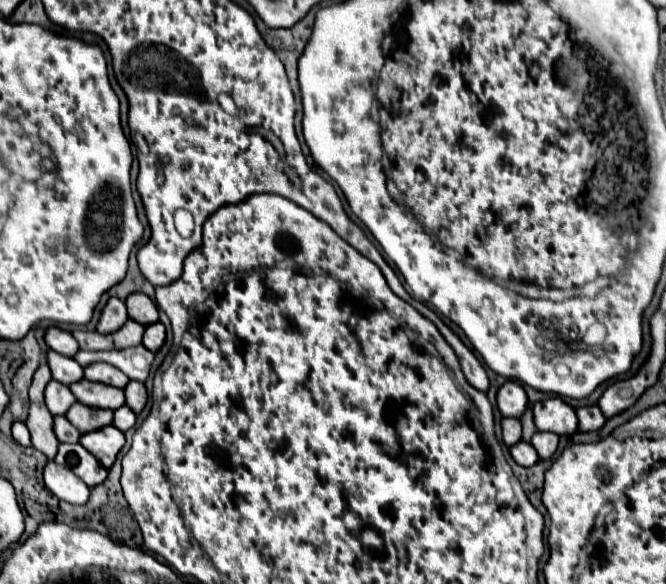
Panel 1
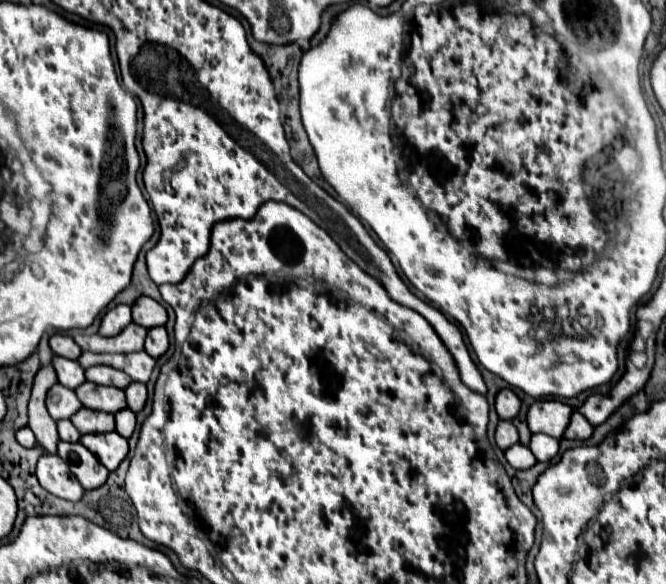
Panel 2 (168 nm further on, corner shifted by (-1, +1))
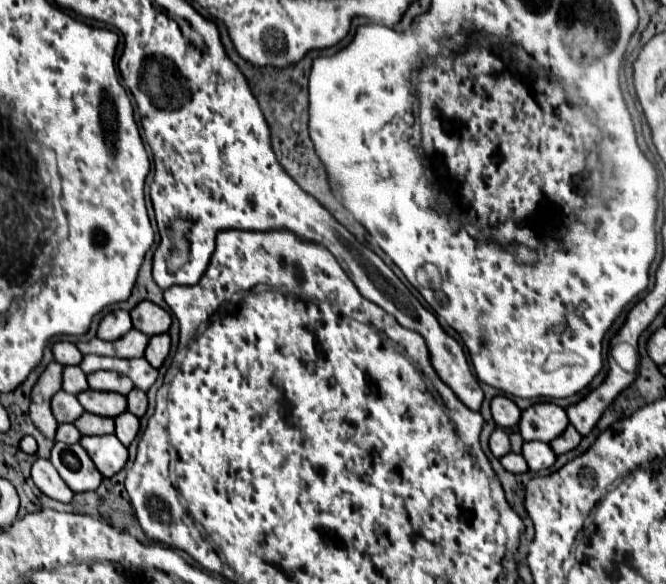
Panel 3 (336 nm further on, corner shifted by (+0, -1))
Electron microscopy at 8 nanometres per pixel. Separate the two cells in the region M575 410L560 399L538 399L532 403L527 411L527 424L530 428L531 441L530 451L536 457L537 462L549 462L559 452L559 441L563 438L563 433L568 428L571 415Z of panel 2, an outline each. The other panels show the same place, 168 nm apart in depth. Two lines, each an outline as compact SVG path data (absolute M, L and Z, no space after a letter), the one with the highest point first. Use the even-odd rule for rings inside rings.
M538 399L527 411L527 424L532 434L543 433L561 440L575 410L560 399Z
M536 433L531 435L529 448L537 462L549 462L559 452L559 441L550 435Z

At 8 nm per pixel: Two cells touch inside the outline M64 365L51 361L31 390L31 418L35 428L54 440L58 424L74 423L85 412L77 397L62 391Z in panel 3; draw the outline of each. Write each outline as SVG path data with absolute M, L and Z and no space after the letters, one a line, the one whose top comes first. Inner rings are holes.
M51 361L31 390L31 418L35 428L47 439L54 440L58 424L51 410L55 393L62 391L64 365Z
M66 391L55 393L51 401L51 410L57 424L74 423L85 412L77 397Z

